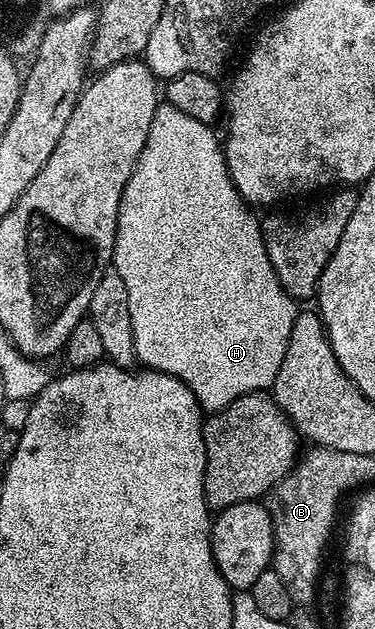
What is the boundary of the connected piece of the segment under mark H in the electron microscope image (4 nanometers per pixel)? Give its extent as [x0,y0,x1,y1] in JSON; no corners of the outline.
[113,103,297,414]

